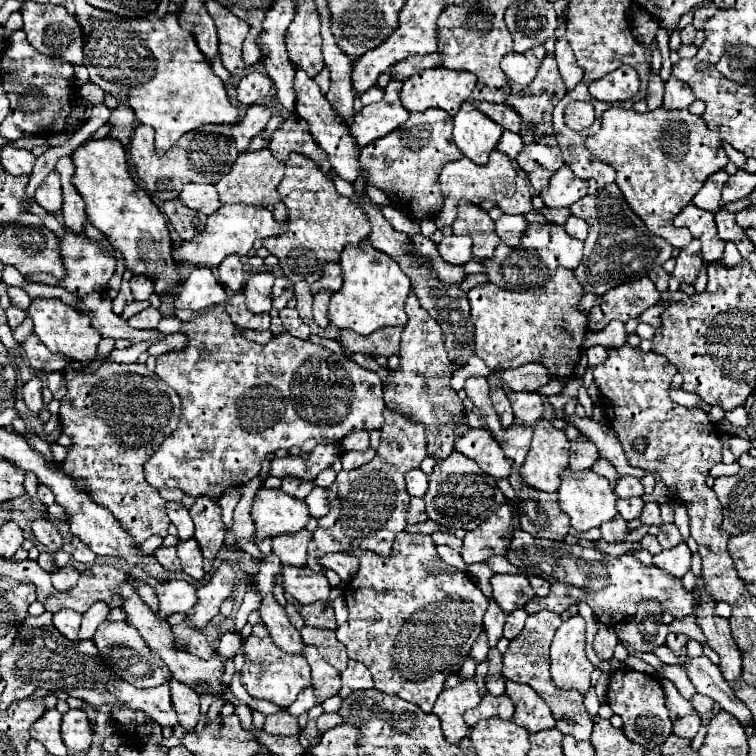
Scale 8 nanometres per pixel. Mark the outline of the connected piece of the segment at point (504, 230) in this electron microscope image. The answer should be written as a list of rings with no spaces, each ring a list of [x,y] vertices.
[[[503,215],[501,219],[495,221],[495,225],[497,225],[497,235],[507,245],[519,245],[521,235],[527,229],[527,221],[523,215]]]

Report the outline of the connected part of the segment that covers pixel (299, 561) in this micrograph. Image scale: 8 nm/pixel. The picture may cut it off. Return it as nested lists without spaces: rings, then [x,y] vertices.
[[[301,529],[297,533],[285,533],[273,537],[273,553],[281,559],[283,565],[305,565],[307,557],[307,543],[311,539],[311,533],[307,529]]]

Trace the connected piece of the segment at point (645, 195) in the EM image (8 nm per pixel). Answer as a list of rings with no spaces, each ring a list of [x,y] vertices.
[[[611,107],[603,113],[601,129],[595,135],[587,137],[587,149],[617,171],[615,183],[621,189],[621,193],[625,195],[631,209],[645,221],[647,229],[653,235],[667,239],[673,247],[685,247],[693,239],[689,229],[673,225],[675,213],[679,213],[693,199],[693,193],[697,193],[697,189],[701,189],[701,185],[703,185],[705,177],[709,177],[709,173],[721,171],[729,161],[729,157],[723,149],[721,131],[711,131],[705,125],[703,117],[689,113],[689,109],[657,107],[653,111],[639,113],[635,109]]]

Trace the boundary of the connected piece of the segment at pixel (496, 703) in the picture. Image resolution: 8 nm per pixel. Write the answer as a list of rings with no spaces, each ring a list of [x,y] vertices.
[[[485,693],[483,701],[475,709],[465,711],[463,717],[465,717],[465,723],[469,727],[475,725],[479,719],[485,719],[485,717],[499,717],[499,719],[509,721],[513,717],[513,703],[507,695],[493,697],[491,693]]]

